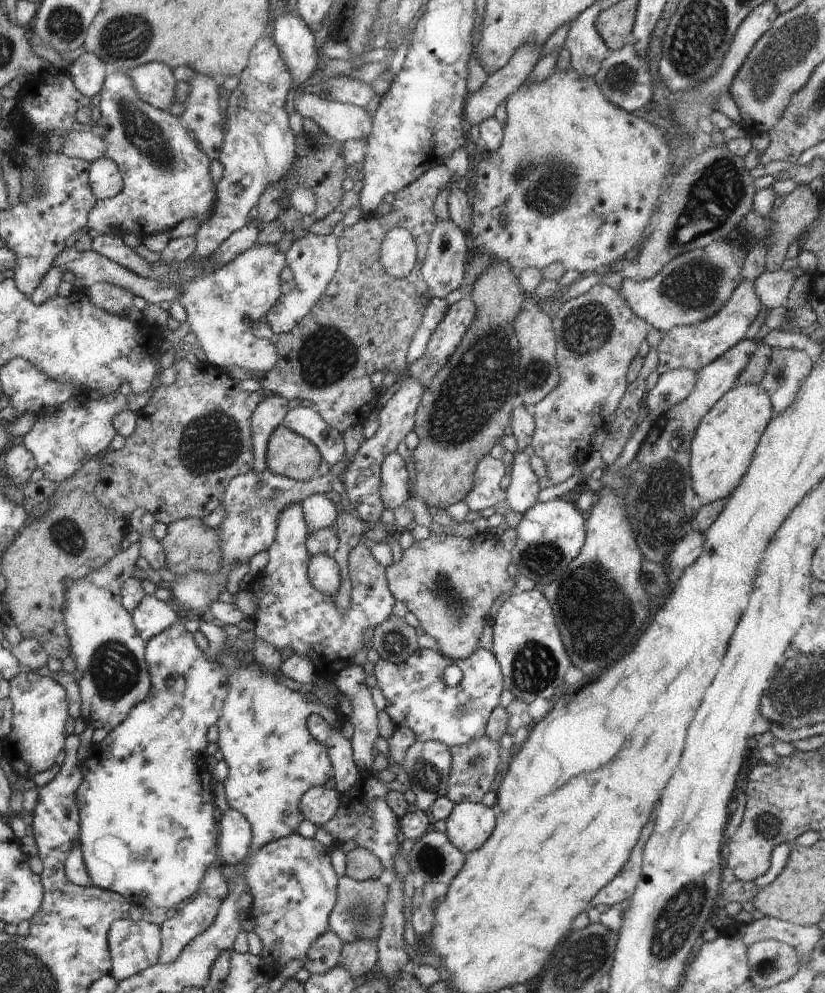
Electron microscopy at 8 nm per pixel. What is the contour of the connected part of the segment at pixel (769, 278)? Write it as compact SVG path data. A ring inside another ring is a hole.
M780 268L775 271L764 271L753 282L753 287L763 306L769 309L778 308L781 303L786 302L794 281L791 271Z

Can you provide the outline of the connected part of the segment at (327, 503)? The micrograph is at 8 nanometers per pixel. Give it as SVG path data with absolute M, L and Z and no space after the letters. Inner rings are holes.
M312 495L301 502L305 526L309 533L335 528L338 512L333 502L324 495Z

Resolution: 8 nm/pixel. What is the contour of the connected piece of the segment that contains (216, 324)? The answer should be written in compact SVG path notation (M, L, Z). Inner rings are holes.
M115 235L96 236L92 250L143 278L182 284L183 296L178 298L178 302L188 313L189 330L194 332L200 349L204 351L207 365L222 370L238 366L251 373L266 374L278 364L280 356L277 346L266 338L252 334L250 326L250 322L258 323L268 316L270 308L283 296L280 290L281 273L287 263L285 254L276 246L253 245L216 270L208 270L208 258L192 260L191 257L178 264L162 264L160 261L148 264L134 252L132 246L127 246L121 237Z

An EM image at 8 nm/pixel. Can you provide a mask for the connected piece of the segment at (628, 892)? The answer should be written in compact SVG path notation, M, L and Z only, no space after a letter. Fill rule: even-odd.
M652 820L642 828L642 834L640 834L638 842L634 845L628 862L623 866L623 869L618 873L618 876L609 882L598 893L596 898L590 901L591 907L598 906L614 906L614 904L620 904L624 900L628 900L635 891L637 882L641 877L641 866L643 863L643 848L648 840L648 837L652 834L654 823Z

